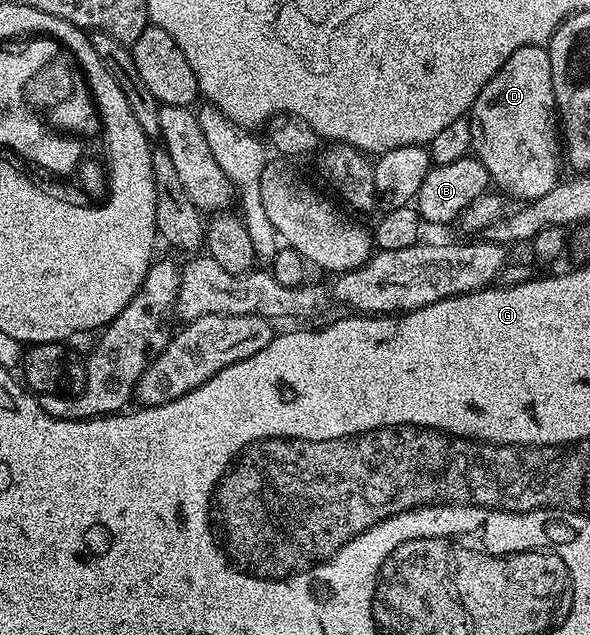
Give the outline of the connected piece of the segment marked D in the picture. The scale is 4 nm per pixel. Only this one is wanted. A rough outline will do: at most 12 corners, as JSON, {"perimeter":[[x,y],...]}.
{"perimeter":[[544,46],[473,102],[472,154],[506,196],[551,193],[563,139]]}

